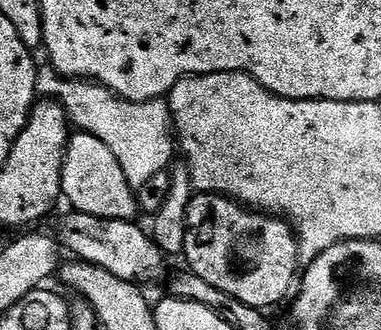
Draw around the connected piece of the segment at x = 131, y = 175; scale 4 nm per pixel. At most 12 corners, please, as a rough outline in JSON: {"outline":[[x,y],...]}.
{"outline":[[38,67],[41,100],[99,138],[134,190],[174,163],[168,99]]}

